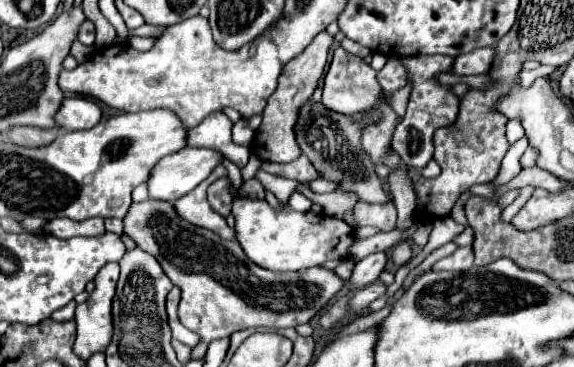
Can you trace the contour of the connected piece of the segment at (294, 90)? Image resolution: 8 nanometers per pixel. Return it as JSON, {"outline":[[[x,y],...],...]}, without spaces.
{"outline":[[[324,31],[314,37],[314,41],[308,45],[308,49],[292,59],[284,69],[278,79],[278,89],[272,93],[268,99],[268,105],[262,113],[262,125],[256,131],[254,137],[254,153],[262,161],[276,161],[276,163],[288,163],[300,155],[300,149],[294,139],[294,125],[298,119],[298,109],[300,105],[314,93],[318,87],[318,81],[324,73],[324,65],[328,59],[328,51],[332,45],[332,37]]]}

